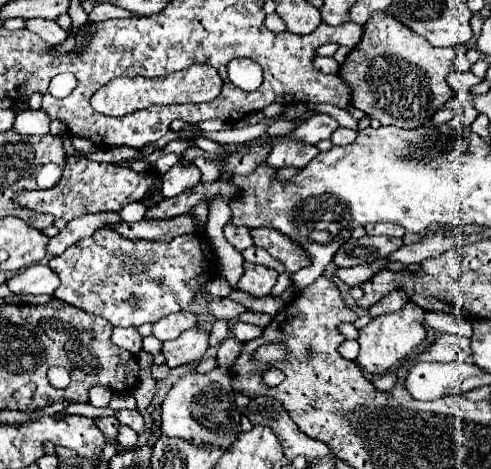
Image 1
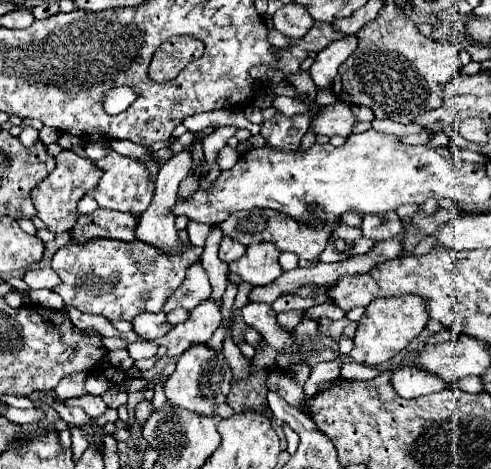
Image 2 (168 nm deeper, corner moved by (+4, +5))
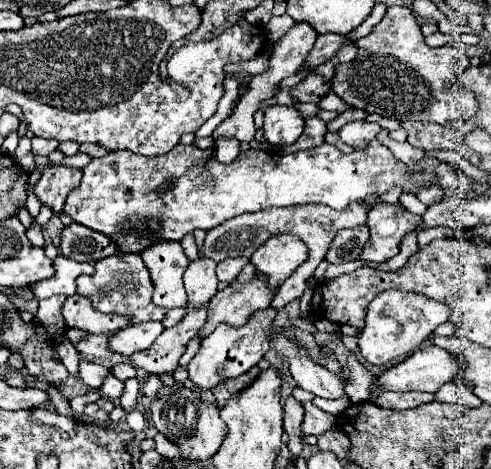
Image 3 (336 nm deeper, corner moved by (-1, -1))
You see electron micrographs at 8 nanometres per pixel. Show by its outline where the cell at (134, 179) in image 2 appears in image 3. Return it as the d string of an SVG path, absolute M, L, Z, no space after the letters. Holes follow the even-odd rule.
M377 139L349 155L343 155L329 143L289 155L247 149L229 165L215 159L215 149L203 151L195 145L179 143L167 155L157 157L109 151L101 159L91 159L83 169L81 185L67 195L63 211L75 223L113 239L119 253L127 255L143 253L151 243L179 241L185 233L193 233L195 229L209 231L231 217L267 207L323 203L331 209L345 209L349 203L369 195L383 195L393 185L417 193L417 189L427 183L473 195L473 181L459 175L451 165L427 157L409 171L409 165L397 161Z

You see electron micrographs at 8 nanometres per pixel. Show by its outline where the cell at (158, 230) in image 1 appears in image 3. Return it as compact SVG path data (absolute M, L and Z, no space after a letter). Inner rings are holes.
M71 223L61 231L61 255L69 257L73 261L87 261L95 263L99 259L117 255L117 245L107 239L107 235L89 231L89 227Z

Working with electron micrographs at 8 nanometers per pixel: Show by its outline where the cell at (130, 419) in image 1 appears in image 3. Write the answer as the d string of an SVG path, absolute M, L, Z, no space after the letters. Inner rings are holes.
M109 373L101 385L101 393L107 397L107 399L117 399L123 395L123 381L119 381L113 373Z

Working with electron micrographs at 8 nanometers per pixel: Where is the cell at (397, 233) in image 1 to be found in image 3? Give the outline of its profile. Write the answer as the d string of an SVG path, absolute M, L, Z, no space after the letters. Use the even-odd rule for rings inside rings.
M377 203L369 211L369 221L367 225L373 229L371 241L363 247L359 253L359 261L373 261L373 263L383 263L389 261L399 253L399 243L401 237L409 231L415 229L415 223L419 223L419 215L413 215L405 211L399 203L397 205L387 205L387 203Z

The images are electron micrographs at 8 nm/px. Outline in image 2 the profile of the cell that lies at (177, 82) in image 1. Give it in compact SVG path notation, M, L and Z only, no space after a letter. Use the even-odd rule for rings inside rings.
M114 85L114 87L106 89L104 99L102 99L102 107L106 109L106 113L118 115L118 113L126 111L126 107L130 107L136 101L136 97L138 97L138 93L134 91L134 87Z

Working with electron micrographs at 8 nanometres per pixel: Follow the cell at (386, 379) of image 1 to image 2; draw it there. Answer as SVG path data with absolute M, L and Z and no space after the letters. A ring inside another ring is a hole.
M350 361L350 363L344 363L340 367L340 375L344 379L360 379L360 381L370 381L370 379L376 379L380 375L380 371L376 367L366 367L366 365L360 365L356 361Z

